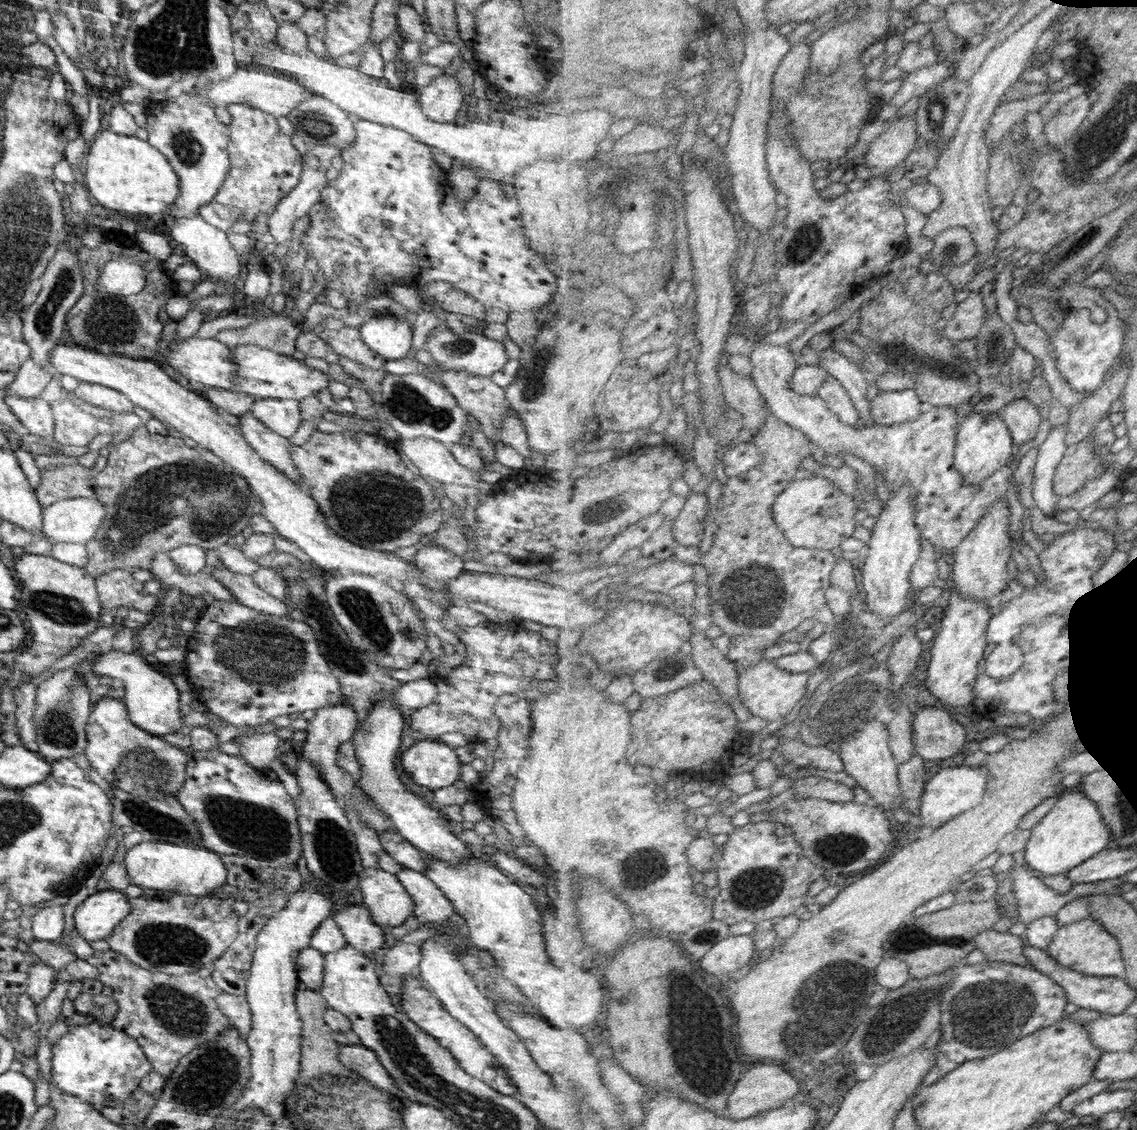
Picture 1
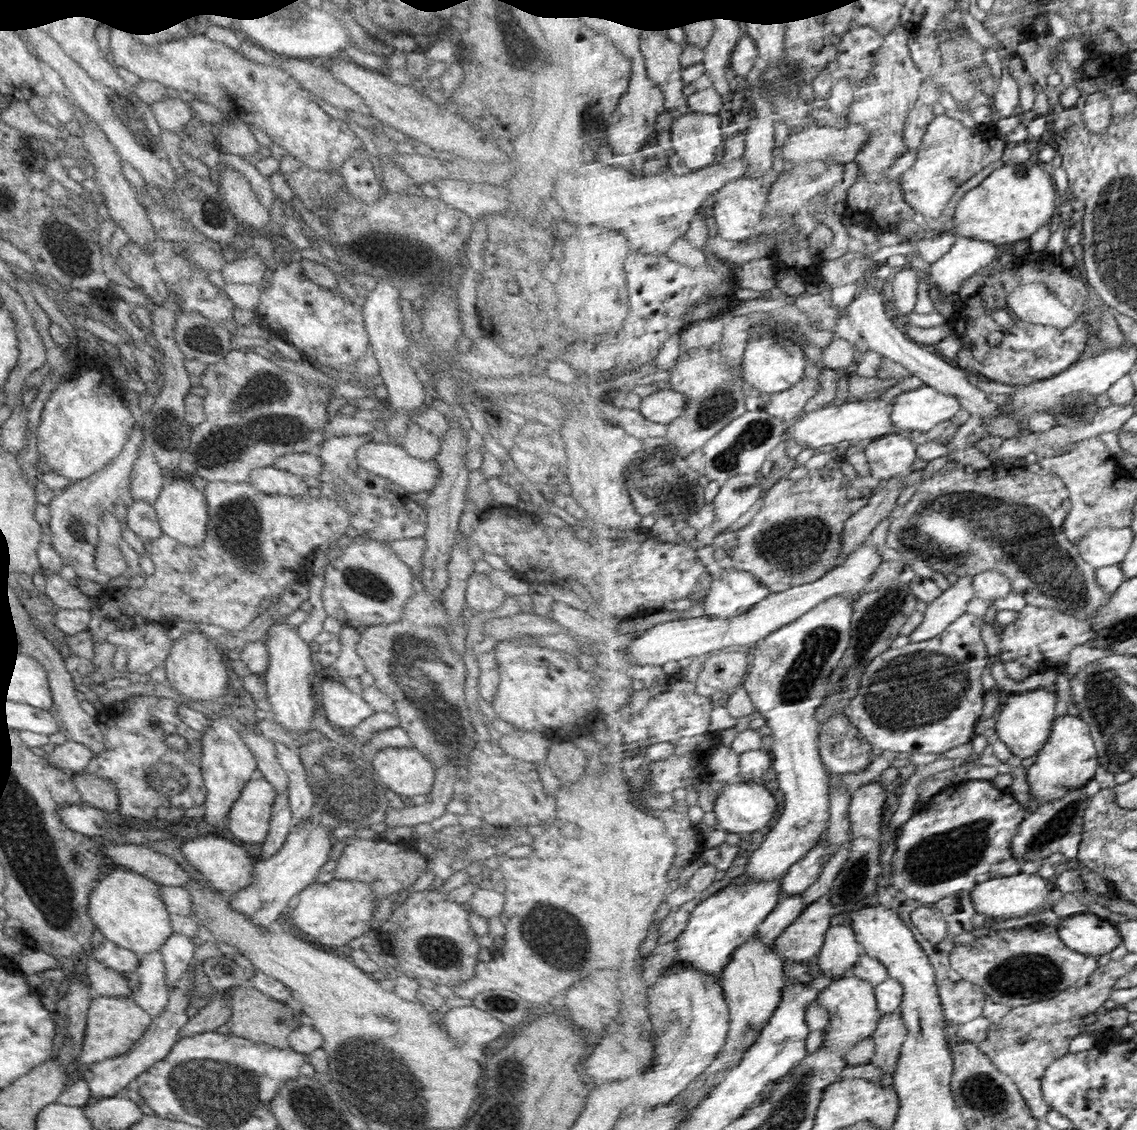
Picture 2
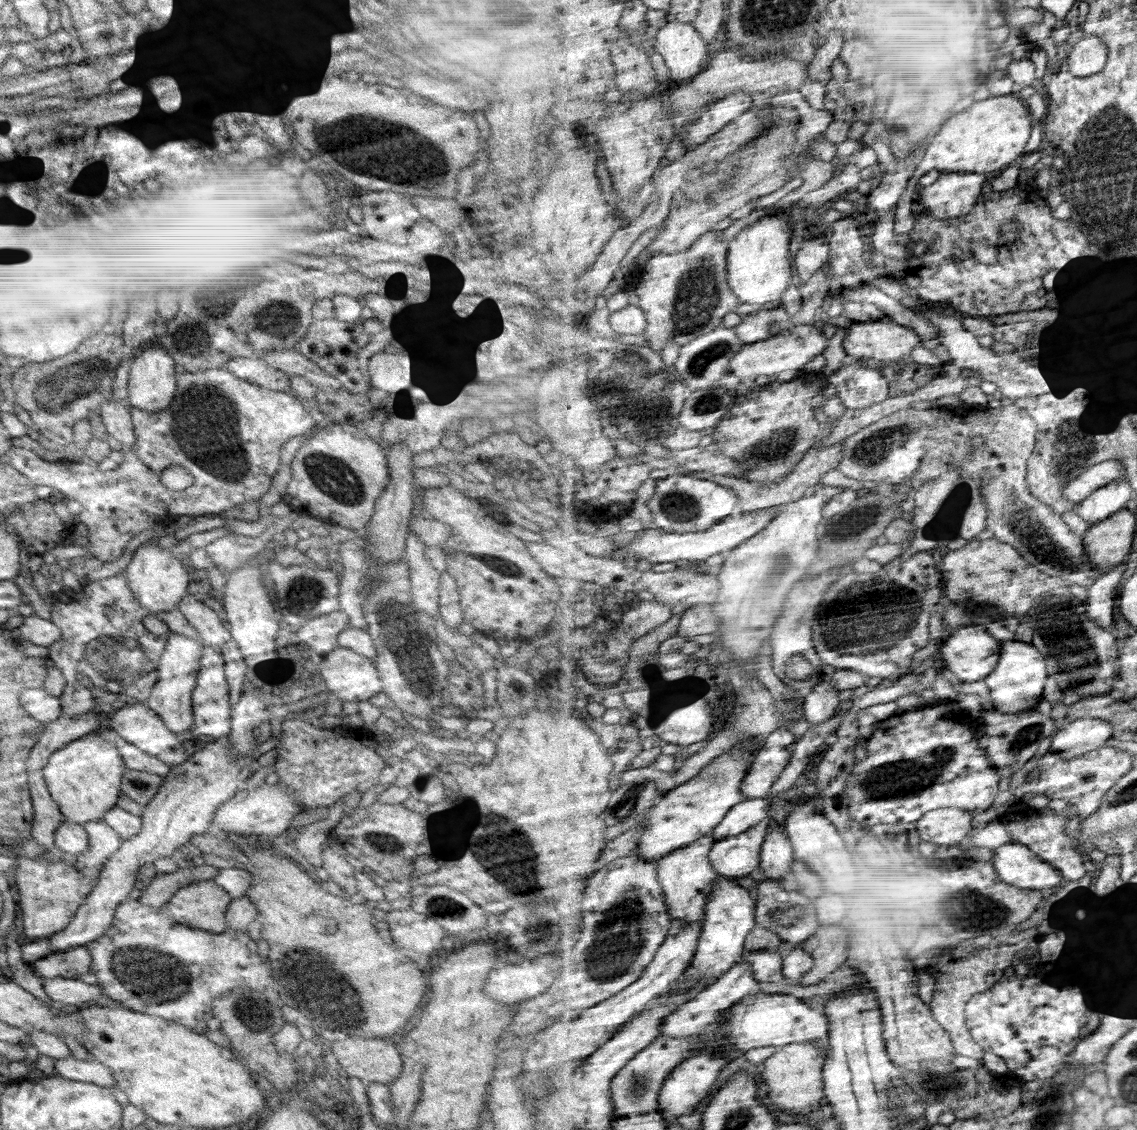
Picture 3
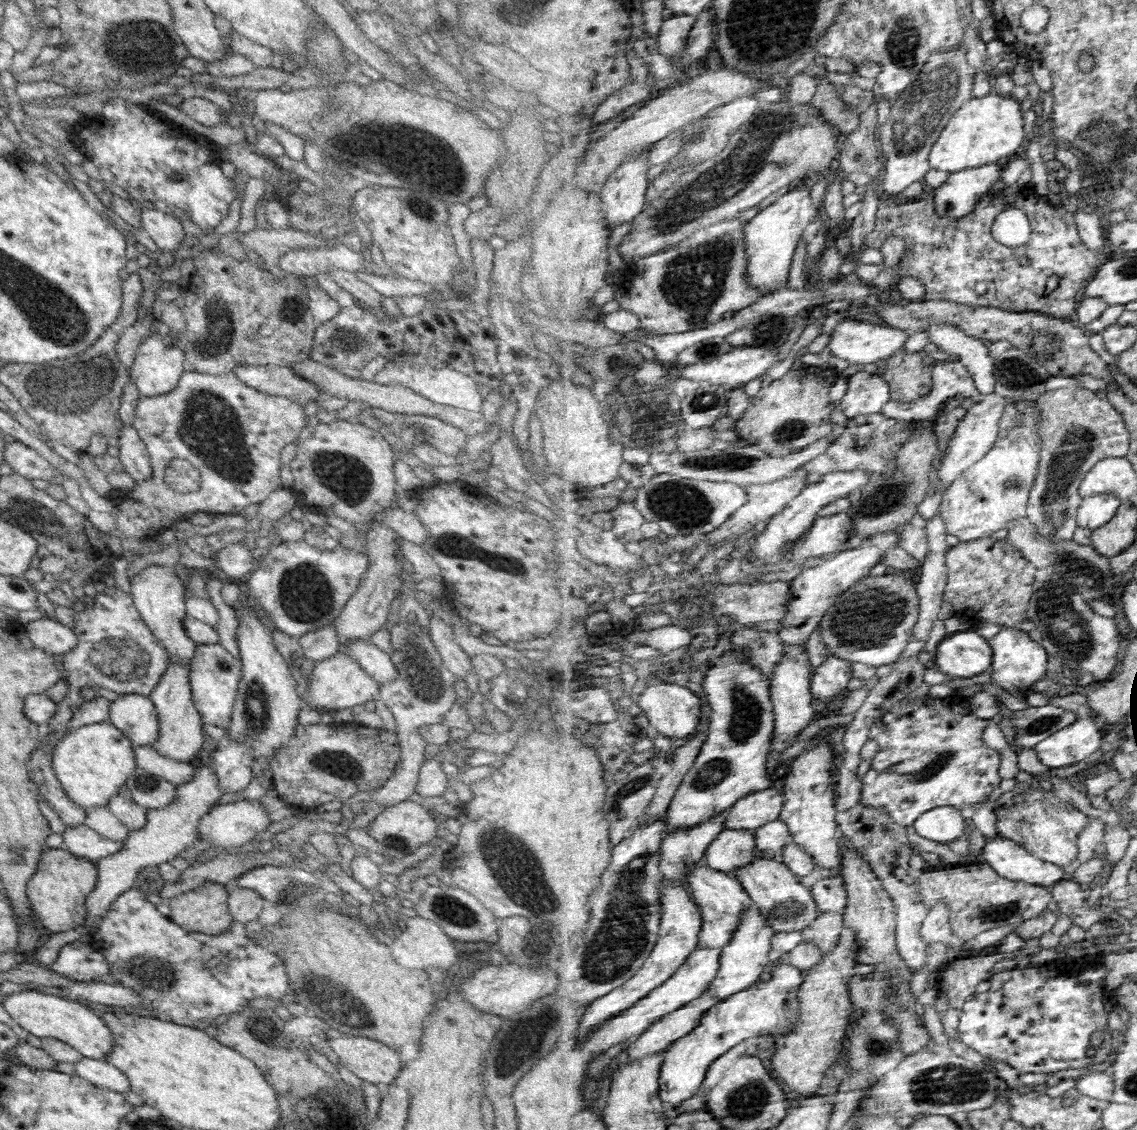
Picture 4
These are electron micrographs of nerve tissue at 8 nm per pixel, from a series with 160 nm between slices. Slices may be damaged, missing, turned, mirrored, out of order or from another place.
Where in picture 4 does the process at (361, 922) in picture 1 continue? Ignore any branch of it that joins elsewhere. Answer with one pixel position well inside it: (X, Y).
(771, 840)

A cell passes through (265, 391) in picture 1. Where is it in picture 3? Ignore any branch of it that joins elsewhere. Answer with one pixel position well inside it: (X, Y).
(790, 351)

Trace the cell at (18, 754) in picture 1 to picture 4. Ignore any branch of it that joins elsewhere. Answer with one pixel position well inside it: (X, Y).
(1066, 748)

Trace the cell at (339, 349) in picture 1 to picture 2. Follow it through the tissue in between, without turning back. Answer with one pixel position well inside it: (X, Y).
(789, 406)

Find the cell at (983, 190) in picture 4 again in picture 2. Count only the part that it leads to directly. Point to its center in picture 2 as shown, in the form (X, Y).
(969, 256)

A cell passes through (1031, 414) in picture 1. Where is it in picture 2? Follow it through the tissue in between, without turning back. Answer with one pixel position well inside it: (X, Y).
(141, 519)

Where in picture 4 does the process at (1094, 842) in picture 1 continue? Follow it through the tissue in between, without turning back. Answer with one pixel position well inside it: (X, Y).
(92, 762)

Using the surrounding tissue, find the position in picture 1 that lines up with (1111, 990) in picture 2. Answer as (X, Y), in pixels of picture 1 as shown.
(84, 964)

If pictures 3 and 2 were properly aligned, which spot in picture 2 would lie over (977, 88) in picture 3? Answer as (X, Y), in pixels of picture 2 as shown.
(989, 155)

